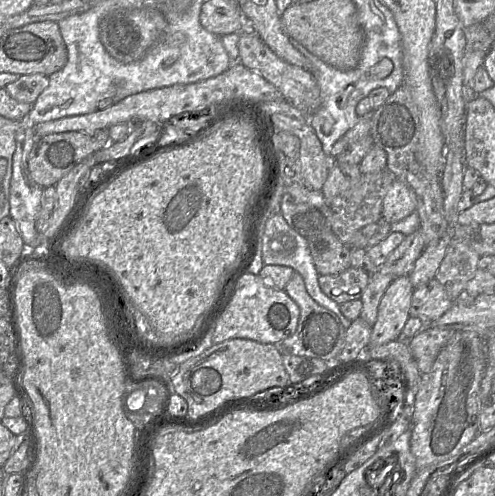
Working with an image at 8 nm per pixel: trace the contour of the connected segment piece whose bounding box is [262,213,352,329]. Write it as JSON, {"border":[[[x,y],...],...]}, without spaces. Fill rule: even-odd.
{"border":[[[281,213],[270,217],[265,223],[264,231],[262,232],[262,260],[265,265],[287,266],[299,273],[303,277],[306,290],[312,299],[319,305],[334,312],[345,329],[350,327],[352,322],[342,314],[340,304],[329,298],[319,286],[319,273],[315,268],[308,240],[292,229]]]}

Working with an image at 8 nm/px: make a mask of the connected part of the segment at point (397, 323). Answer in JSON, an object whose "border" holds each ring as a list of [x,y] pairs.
{"border":[[[409,276],[396,277],[387,287],[378,306],[370,337],[371,346],[380,346],[400,338],[410,317],[414,287]]]}

